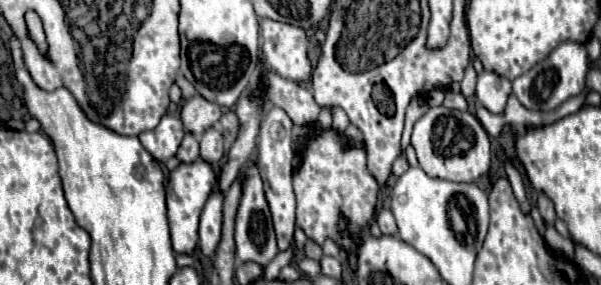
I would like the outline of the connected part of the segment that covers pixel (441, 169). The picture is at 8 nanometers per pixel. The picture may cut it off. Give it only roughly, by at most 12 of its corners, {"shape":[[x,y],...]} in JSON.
{"shape":[[429,108],[411,146],[431,178],[475,182],[489,136],[461,110]]}

